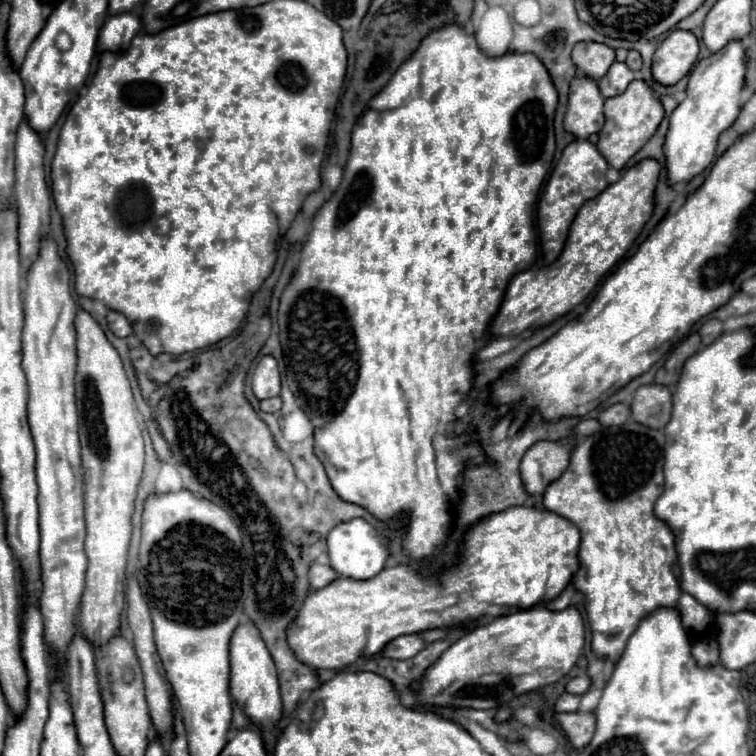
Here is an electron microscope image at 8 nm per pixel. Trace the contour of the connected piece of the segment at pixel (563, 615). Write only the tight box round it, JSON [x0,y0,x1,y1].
[416,606,586,708]

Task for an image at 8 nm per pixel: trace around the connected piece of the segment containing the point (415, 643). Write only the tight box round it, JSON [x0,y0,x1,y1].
[382,634,426,660]

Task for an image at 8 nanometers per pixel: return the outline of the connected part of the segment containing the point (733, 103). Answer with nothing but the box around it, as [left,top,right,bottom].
[664,40,750,184]

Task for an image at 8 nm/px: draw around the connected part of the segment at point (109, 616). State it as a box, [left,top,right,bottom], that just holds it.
[76,308,144,646]

